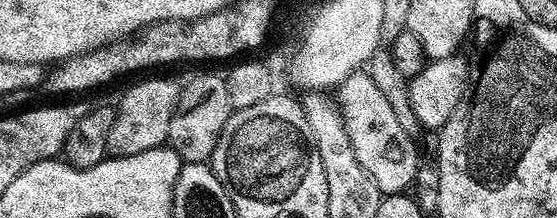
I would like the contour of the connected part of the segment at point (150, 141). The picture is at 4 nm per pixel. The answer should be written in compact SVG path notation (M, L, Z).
M149 78L133 85L123 96L116 113L108 153L114 157L136 155L164 145L169 138L172 120L180 109L181 88L169 78Z

